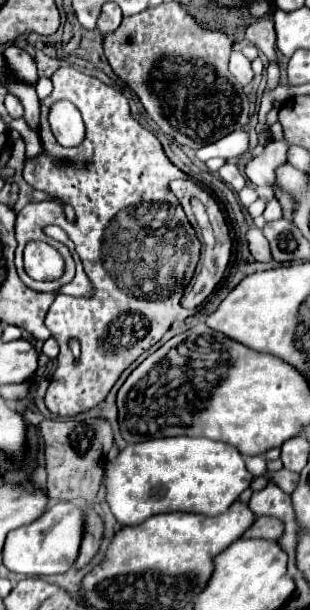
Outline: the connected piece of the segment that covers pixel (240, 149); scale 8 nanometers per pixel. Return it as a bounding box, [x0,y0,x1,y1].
[197,128,249,160]

